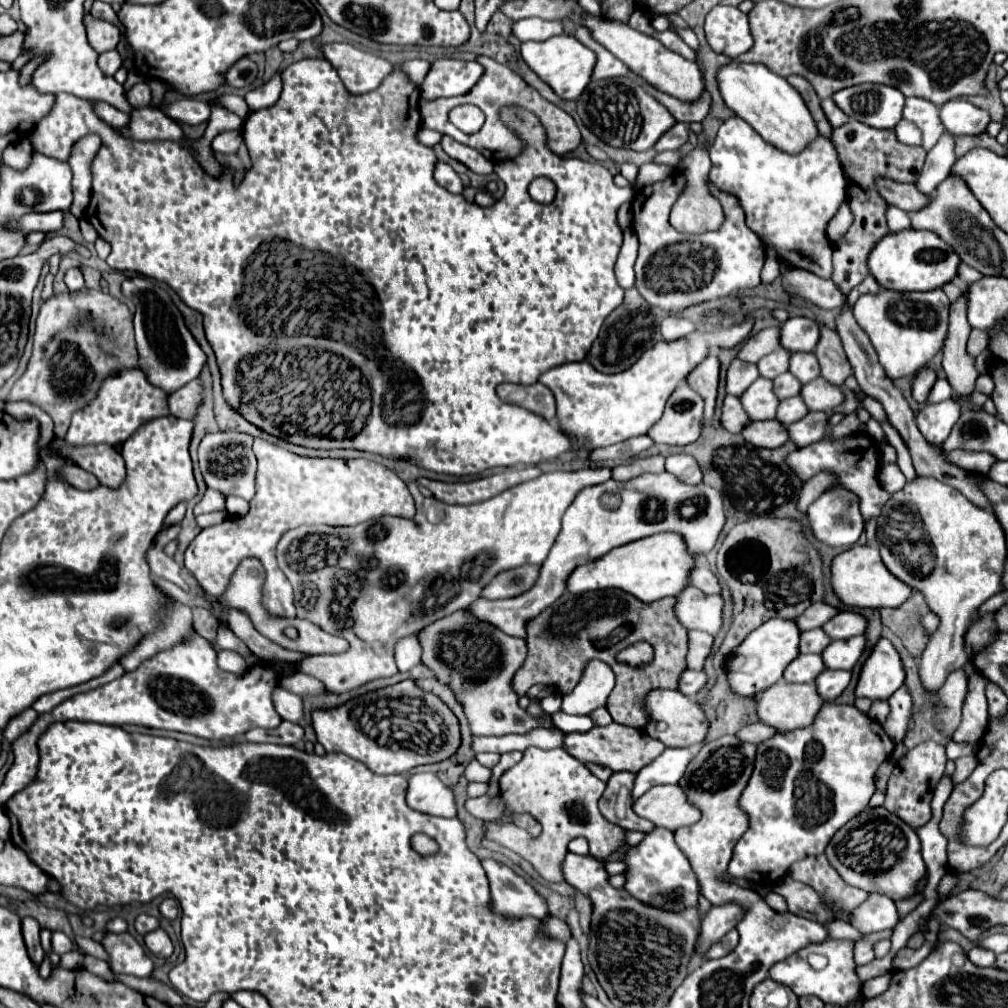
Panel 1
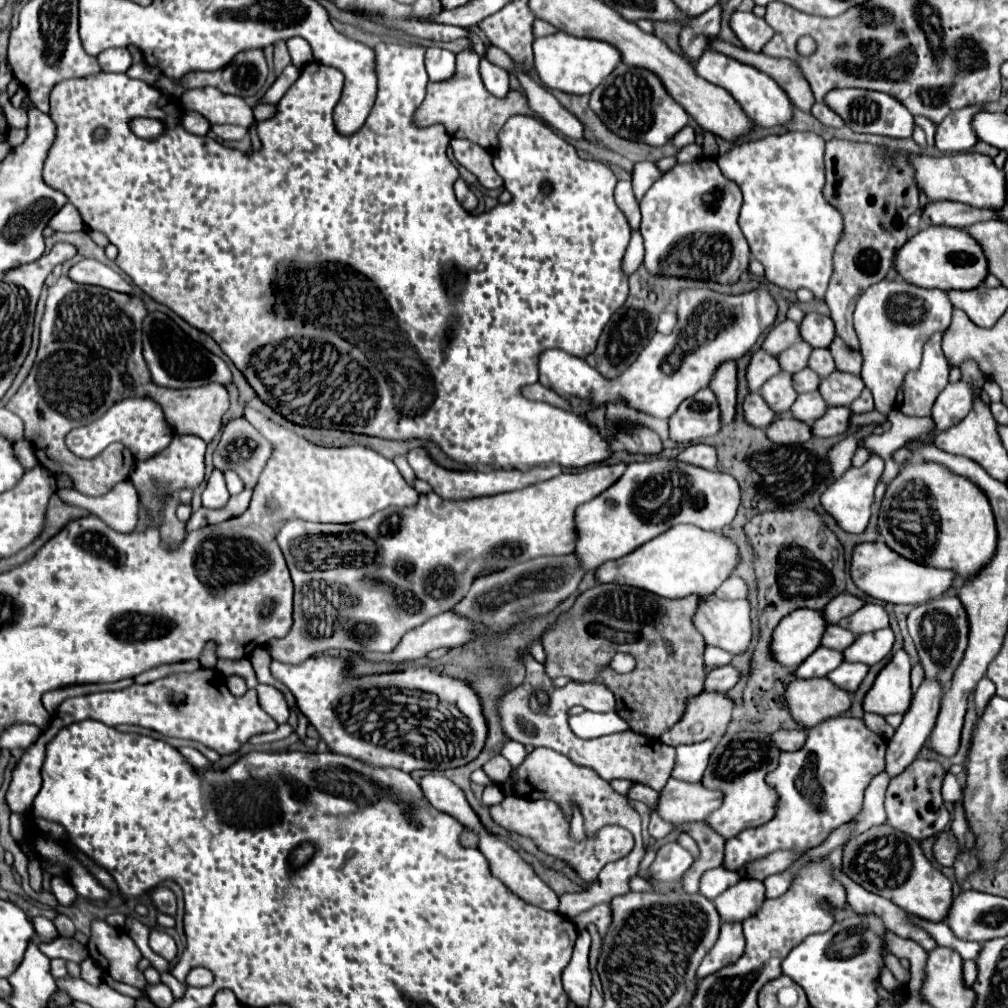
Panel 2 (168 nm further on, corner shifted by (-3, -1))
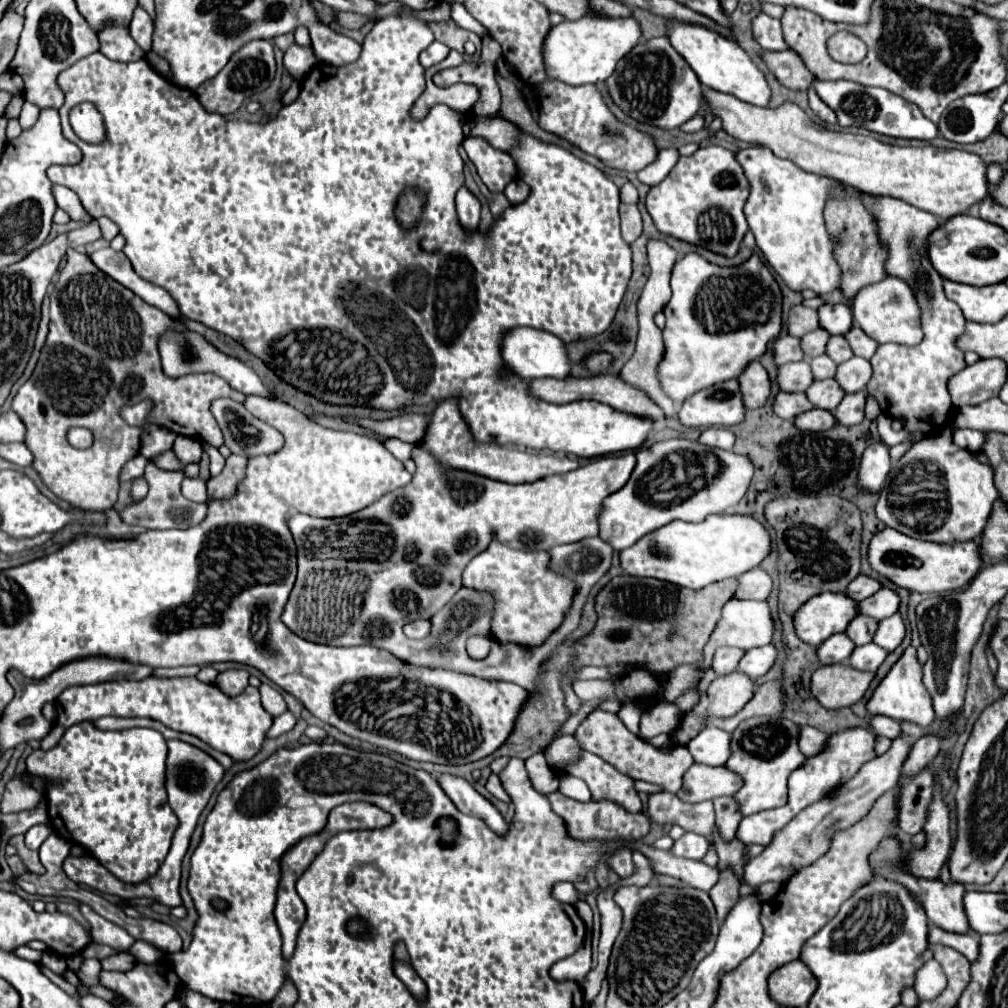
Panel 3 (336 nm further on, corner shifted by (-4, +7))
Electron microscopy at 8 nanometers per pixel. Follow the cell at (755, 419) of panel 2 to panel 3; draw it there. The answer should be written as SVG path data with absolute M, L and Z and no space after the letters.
M779 392L773 402L773 412L785 420L793 420L807 410L813 410L813 404L809 404L805 392Z

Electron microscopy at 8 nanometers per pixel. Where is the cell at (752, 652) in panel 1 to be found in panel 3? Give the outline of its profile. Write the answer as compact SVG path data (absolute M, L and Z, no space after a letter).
M825 592L813 596L795 614L795 630L803 642L819 646L829 636L845 632L855 616L859 616L855 600L845 592Z

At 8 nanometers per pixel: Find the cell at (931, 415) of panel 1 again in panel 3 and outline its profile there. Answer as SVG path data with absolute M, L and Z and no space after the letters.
M1001 358L979 360L949 380L949 392L953 406L975 406L989 398L995 398L1007 382L1007 364Z

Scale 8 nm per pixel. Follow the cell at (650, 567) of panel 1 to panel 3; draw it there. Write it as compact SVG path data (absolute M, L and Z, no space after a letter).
M721 514L709 516L699 524L669 522L655 532L645 534L633 546L621 552L621 568L631 576L657 578L687 586L693 590L705 588L713 582L741 576L757 568L771 552L771 536L767 528L747 514Z

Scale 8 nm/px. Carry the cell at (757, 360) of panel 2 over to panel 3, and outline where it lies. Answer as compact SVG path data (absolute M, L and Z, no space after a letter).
M779 336L775 340L775 362L777 362L777 366L793 362L793 360L805 360L805 354L801 352L799 338L795 338L795 336Z

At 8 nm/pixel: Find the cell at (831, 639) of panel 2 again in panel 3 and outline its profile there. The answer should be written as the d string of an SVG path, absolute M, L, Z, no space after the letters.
M857 616L853 620L853 624L849 624L849 628L845 632L849 634L849 638L857 646L863 646L863 644L873 640L873 636L877 632L877 624L879 624L879 620L873 620L871 616Z

